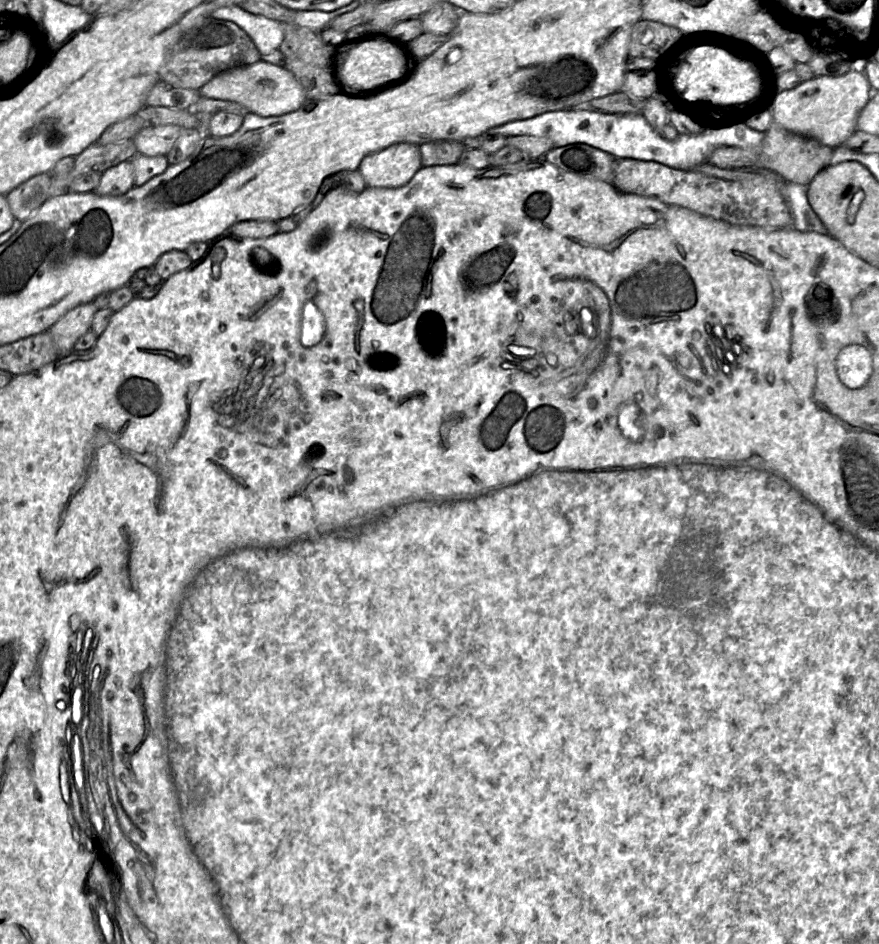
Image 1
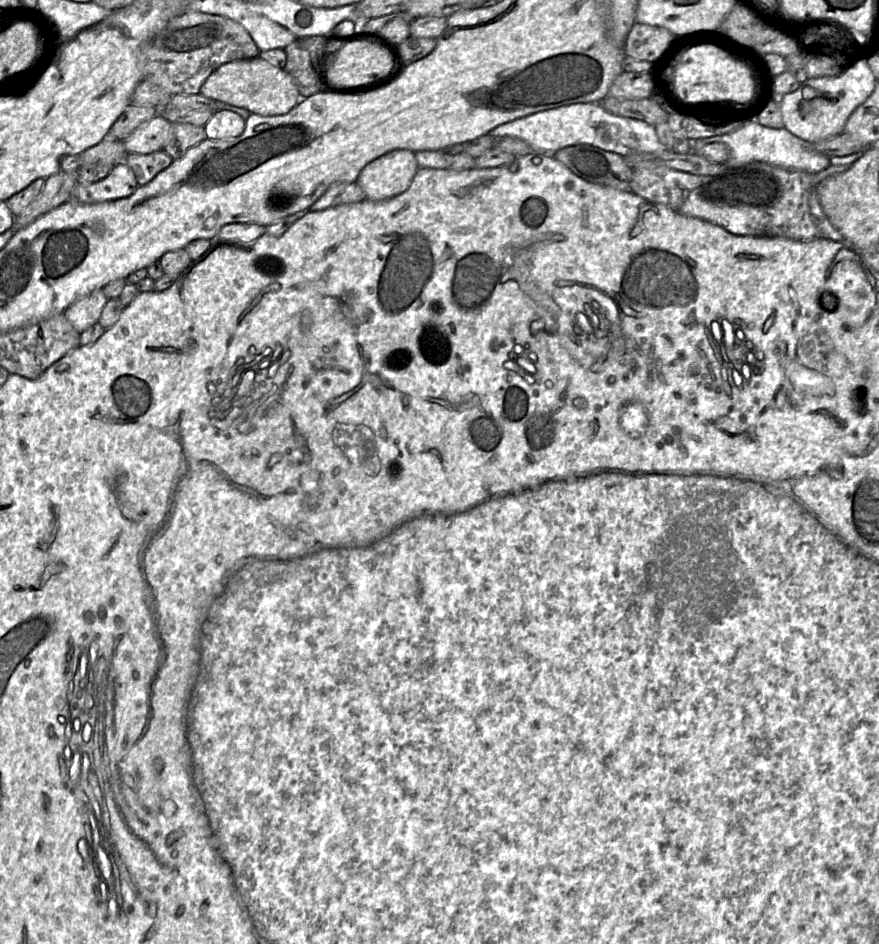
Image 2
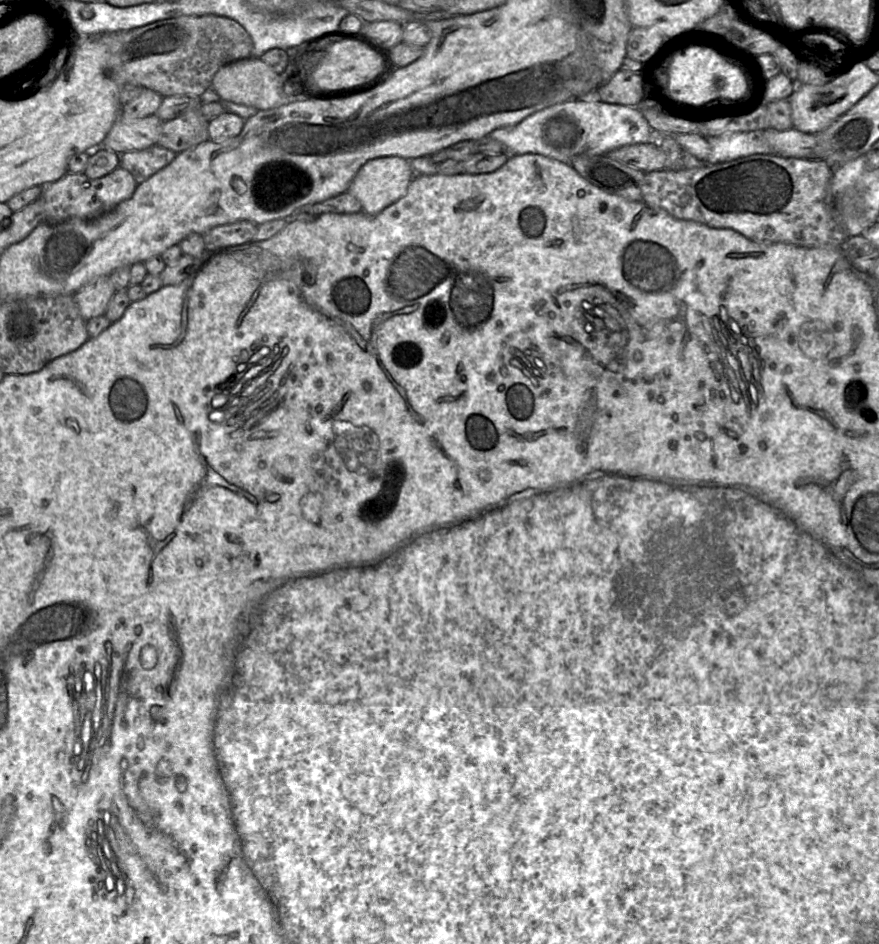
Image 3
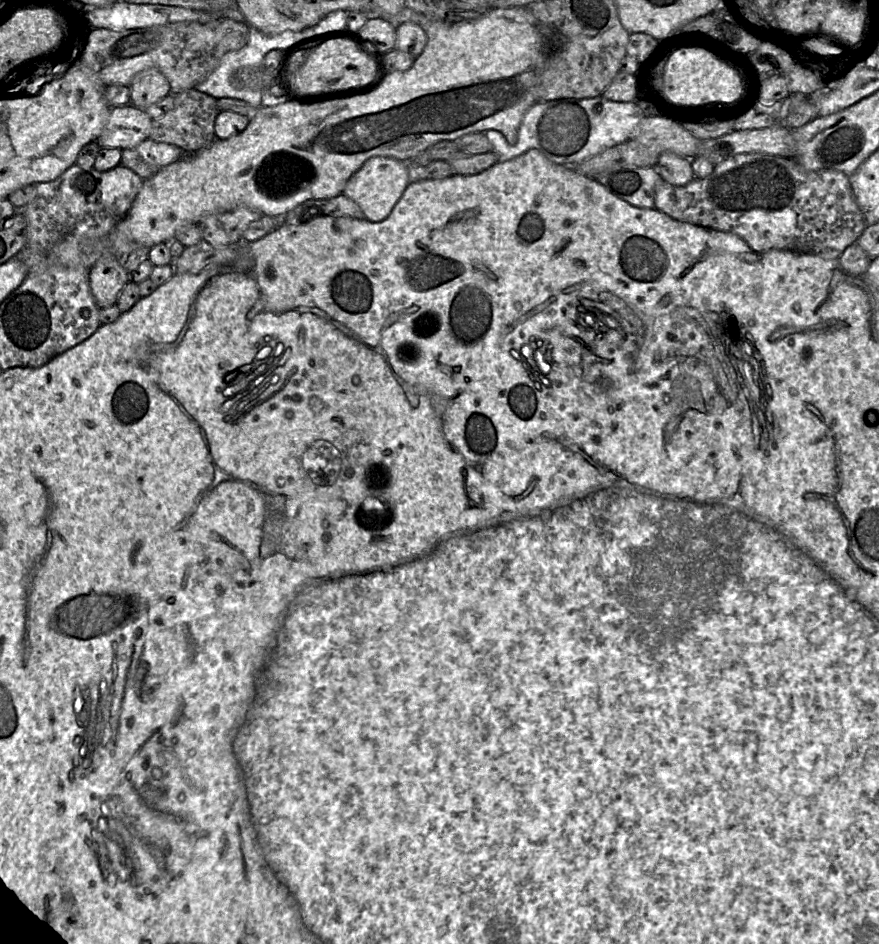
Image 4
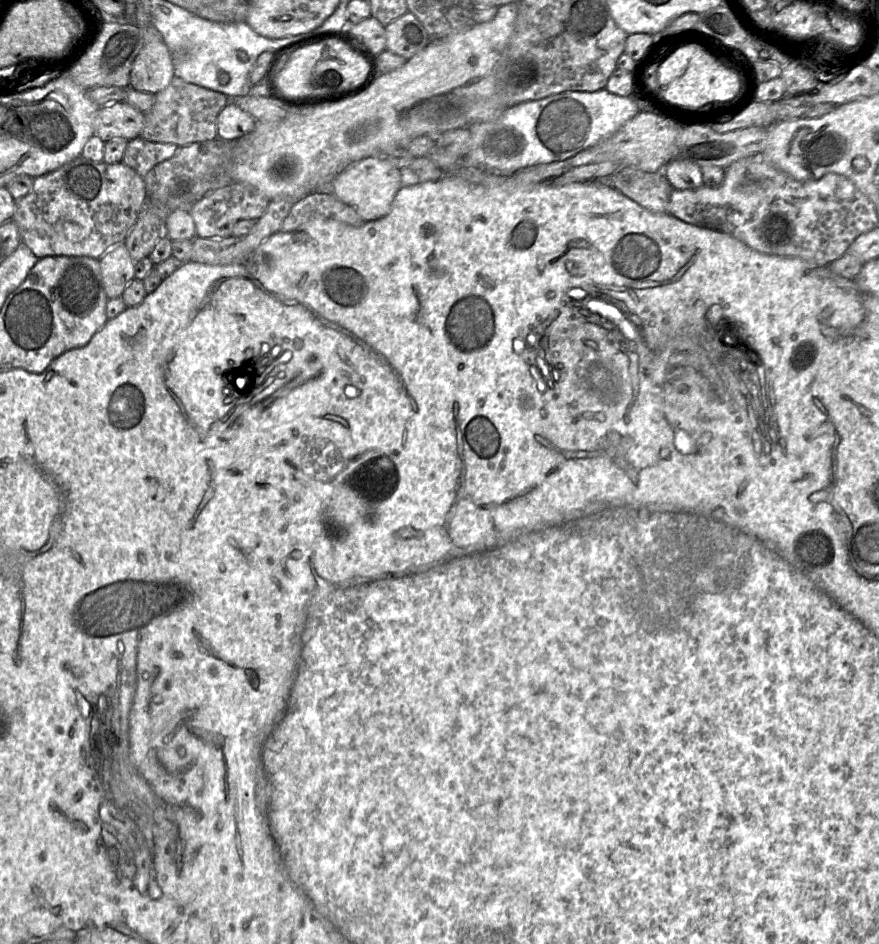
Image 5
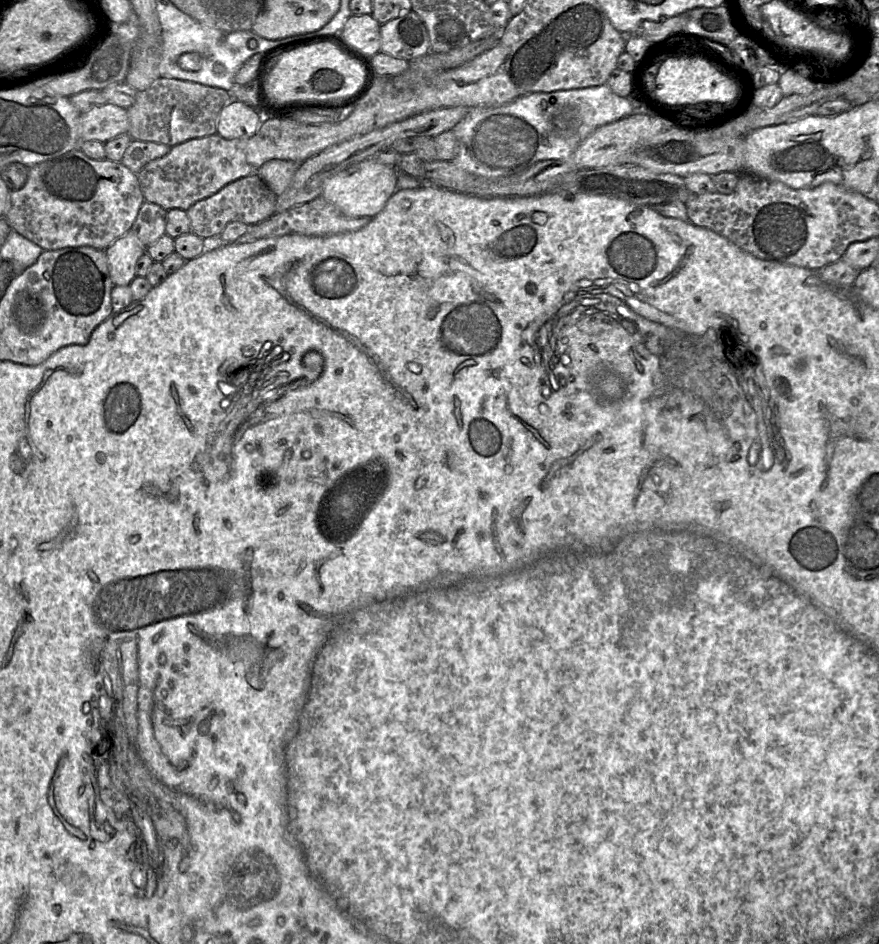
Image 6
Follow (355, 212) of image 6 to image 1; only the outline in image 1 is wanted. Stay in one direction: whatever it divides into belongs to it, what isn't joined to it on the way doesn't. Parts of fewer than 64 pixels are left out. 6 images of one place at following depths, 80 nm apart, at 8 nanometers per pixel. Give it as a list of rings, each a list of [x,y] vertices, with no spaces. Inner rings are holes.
[[[399,142],[365,156],[358,170],[367,187],[397,188],[407,184],[421,167],[419,146]]]

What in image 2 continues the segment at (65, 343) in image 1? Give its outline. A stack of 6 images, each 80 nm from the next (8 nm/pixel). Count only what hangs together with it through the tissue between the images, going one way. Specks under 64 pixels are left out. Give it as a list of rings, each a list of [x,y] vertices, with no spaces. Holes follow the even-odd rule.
[[[97,289],[73,302],[63,314],[80,333],[98,322],[107,301],[103,290]]]

